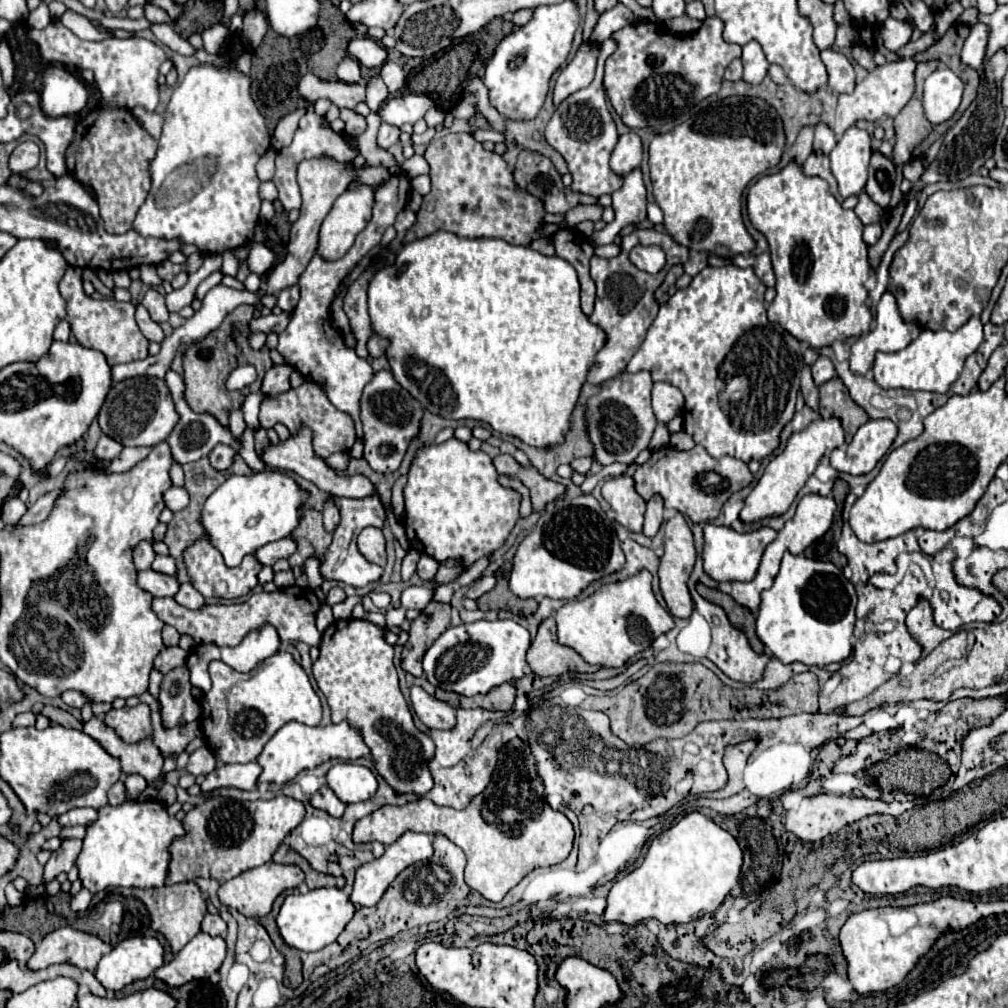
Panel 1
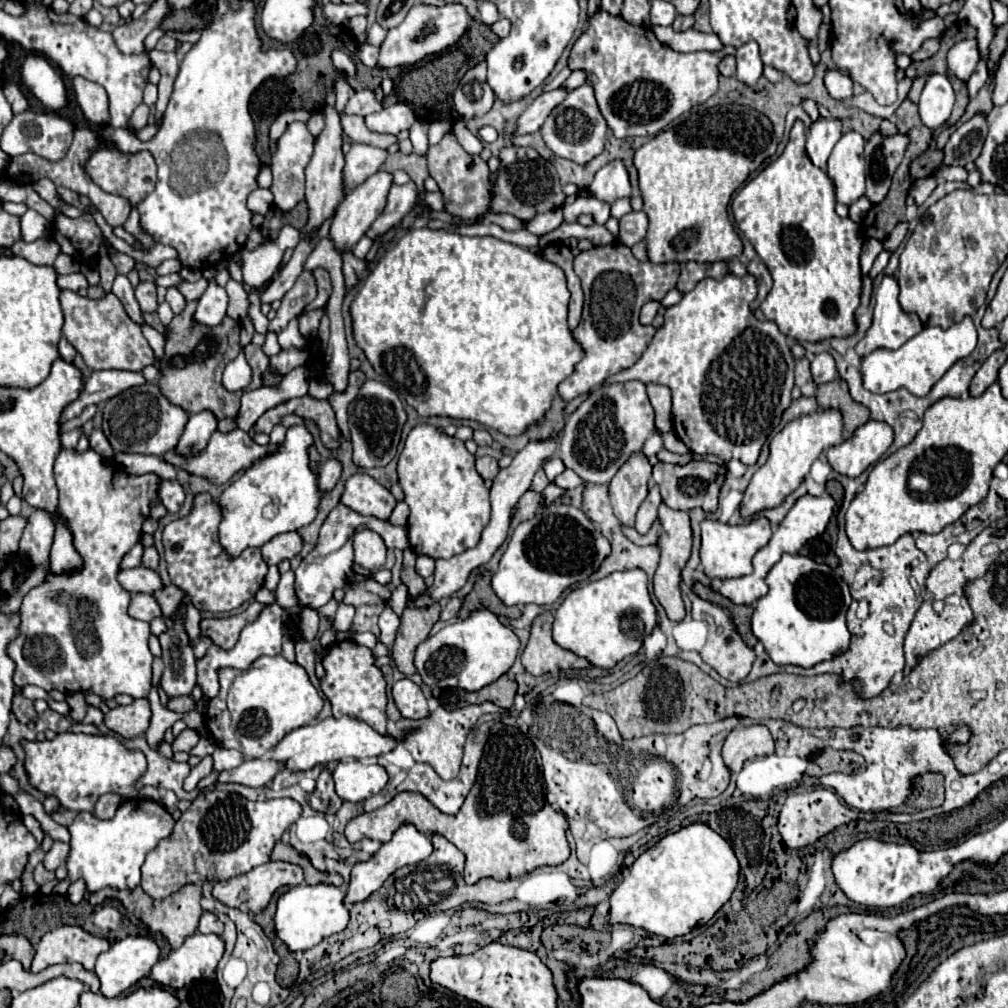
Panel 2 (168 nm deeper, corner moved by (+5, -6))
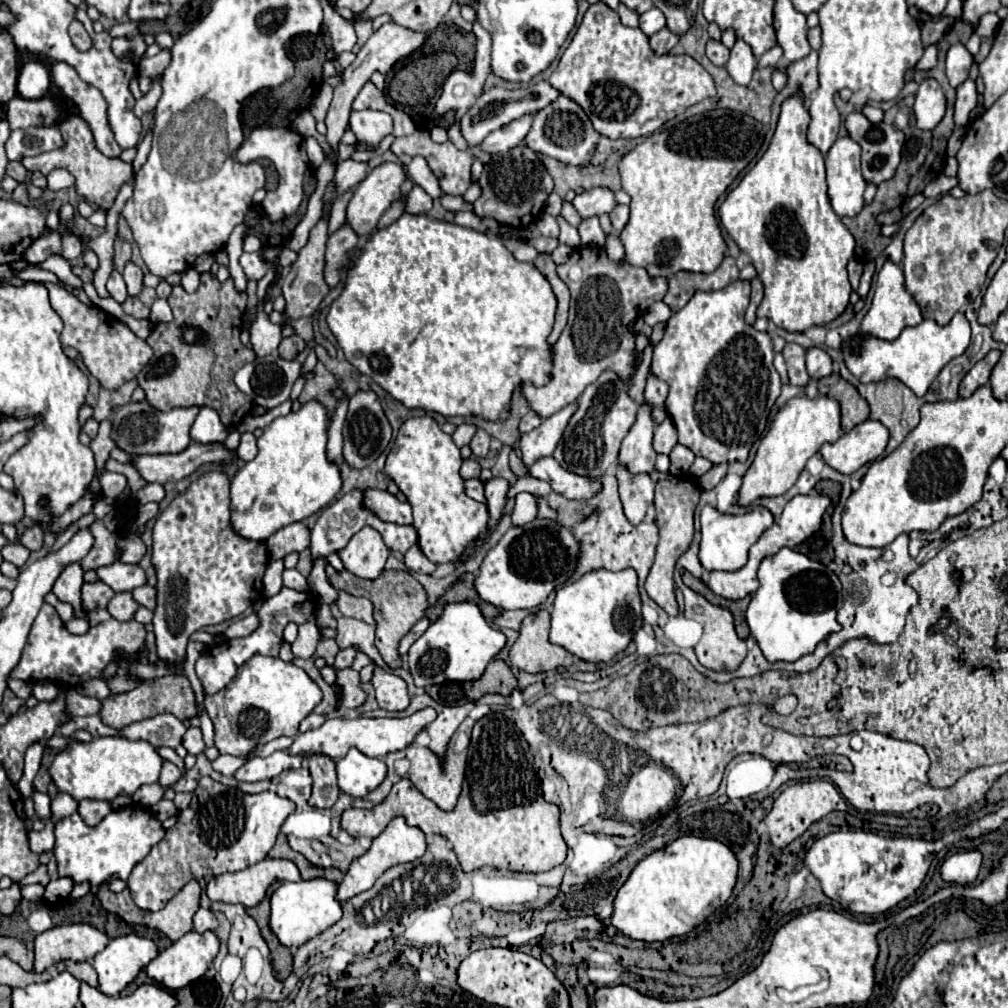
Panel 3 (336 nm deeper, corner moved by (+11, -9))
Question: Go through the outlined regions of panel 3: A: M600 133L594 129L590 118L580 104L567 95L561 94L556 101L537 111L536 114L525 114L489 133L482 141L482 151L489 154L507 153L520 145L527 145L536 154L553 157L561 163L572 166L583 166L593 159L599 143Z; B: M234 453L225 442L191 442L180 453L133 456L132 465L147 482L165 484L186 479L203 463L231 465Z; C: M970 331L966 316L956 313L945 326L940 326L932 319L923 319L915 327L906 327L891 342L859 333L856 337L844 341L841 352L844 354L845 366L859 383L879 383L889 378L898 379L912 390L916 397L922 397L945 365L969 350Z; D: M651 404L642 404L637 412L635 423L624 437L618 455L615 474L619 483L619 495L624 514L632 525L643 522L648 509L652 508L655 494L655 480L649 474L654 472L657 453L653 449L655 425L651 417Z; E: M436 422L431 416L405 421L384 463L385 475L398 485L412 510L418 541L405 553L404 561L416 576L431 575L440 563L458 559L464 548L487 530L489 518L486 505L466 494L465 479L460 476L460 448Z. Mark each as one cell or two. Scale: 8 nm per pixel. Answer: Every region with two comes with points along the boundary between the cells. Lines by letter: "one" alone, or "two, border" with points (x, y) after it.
A: two, border (534, 114), (530, 127), (523, 138), (523, 143)
B: one
C: one
D: two, border (618, 465), (621, 464), (636, 474), (642, 472), (648, 474)
E: two, border (417, 543), (421, 552), (436, 565)

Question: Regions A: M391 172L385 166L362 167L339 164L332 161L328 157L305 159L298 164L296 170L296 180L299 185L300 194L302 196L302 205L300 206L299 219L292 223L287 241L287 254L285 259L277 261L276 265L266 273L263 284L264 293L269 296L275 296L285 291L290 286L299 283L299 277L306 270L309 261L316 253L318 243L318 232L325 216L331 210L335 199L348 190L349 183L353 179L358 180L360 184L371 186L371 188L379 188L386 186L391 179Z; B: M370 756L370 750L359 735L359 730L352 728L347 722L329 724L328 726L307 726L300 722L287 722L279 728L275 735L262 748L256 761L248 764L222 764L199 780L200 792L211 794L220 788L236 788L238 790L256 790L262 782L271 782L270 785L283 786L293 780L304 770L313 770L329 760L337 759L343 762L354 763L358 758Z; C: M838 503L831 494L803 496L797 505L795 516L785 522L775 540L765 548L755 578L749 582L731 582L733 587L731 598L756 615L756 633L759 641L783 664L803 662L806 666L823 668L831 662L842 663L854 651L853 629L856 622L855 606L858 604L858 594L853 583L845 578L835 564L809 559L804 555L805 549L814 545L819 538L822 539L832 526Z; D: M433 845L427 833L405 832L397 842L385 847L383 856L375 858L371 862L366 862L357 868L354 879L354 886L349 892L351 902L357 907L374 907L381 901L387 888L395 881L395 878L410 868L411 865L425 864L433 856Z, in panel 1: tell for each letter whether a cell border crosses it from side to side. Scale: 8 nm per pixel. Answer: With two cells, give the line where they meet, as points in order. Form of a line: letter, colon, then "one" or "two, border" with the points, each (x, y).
A: one
B: two, border (256, 760), (260, 769), (256, 780), (259, 787)
C: two, border (803, 555), (787, 550), (782, 554), (772, 584), (759, 595), (760, 604), (756, 614)
D: one

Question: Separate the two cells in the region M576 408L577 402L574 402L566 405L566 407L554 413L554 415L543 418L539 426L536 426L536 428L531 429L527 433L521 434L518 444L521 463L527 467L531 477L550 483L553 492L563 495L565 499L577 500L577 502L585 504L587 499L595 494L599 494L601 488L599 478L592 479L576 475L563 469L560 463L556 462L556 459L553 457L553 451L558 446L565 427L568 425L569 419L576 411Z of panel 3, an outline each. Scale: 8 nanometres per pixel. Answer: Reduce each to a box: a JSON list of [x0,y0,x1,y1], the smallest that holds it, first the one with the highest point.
[[518,402,577,469],[528,456,600,504]]

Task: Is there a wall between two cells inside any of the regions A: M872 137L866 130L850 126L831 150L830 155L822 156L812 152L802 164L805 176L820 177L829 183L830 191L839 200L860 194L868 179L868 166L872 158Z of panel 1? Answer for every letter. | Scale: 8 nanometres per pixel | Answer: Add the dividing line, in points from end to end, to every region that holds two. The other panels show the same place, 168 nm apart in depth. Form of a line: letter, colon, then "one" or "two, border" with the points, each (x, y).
A: two, border (828, 156), (829, 169), (841, 198)

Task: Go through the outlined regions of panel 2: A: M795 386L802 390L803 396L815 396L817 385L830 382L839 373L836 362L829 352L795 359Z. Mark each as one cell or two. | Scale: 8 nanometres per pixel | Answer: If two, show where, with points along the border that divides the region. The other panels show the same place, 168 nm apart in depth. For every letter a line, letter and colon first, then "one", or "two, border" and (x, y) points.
A: two, border (810, 357), (810, 373), (812, 379), (817, 384)

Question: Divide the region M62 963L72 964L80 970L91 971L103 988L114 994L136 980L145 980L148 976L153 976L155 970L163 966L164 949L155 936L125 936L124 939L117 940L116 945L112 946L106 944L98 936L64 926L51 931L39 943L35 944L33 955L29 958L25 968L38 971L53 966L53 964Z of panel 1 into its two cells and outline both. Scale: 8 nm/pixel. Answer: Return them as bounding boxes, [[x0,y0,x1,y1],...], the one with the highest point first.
[[26,926,112,973],[94,936,164,994]]

